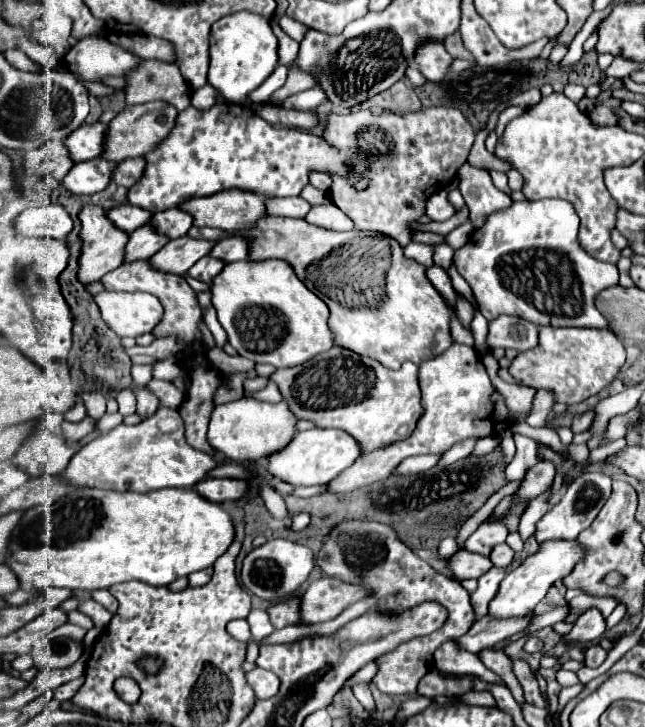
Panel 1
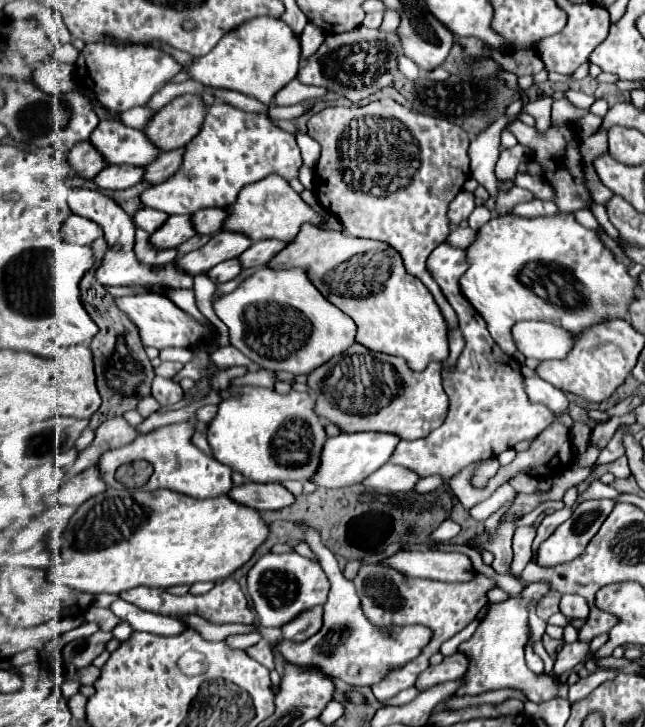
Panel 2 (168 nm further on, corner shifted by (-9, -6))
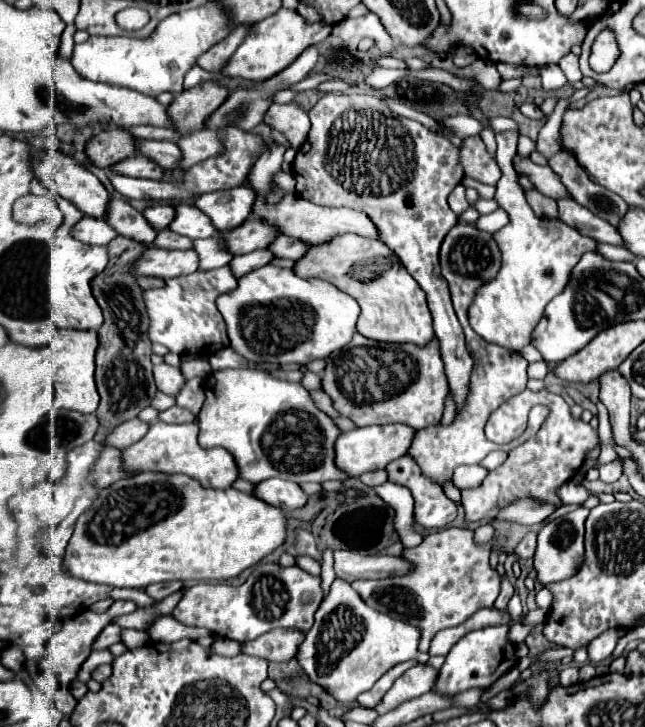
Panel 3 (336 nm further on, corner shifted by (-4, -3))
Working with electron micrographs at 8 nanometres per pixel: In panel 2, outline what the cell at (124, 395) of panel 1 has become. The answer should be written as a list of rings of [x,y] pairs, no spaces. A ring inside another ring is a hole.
[[[142,397],[140,401],[138,401],[138,407],[136,407],[136,411],[142,415],[142,417],[148,417],[148,415],[152,415],[154,411],[158,411],[160,409],[160,405],[158,405],[158,401],[154,399],[154,397]]]

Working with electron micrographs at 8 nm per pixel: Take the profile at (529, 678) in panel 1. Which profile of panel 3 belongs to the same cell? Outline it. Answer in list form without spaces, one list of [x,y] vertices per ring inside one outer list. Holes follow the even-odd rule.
[[[501,624],[467,632],[459,642],[455,642],[455,646],[445,656],[445,662],[439,668],[431,692],[437,692],[441,696],[455,696],[469,688],[485,688],[491,686],[497,678],[501,678],[507,670],[511,670],[517,664],[517,656],[515,646],[507,640],[507,630],[509,626]]]

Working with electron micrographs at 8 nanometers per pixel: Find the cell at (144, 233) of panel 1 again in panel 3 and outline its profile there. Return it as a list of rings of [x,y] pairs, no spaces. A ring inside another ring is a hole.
[[[181,204],[175,210],[177,210],[175,220],[169,226],[173,232],[177,232],[181,236],[187,236],[191,240],[215,236],[217,228],[213,228],[209,216],[205,216],[197,206],[193,206],[193,204]]]

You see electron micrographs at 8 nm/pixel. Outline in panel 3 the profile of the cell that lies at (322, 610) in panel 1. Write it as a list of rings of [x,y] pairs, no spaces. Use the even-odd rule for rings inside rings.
[[[279,628],[273,632],[267,632],[265,636],[259,636],[257,640],[249,640],[241,644],[241,654],[247,656],[259,656],[267,662],[289,662],[297,656],[299,644],[303,640],[303,632],[293,632],[291,628]]]

